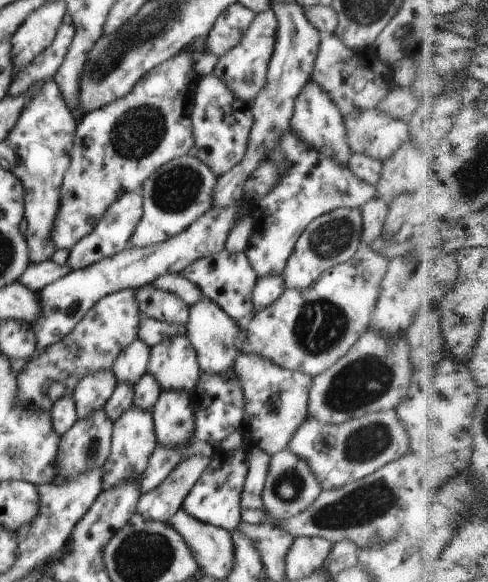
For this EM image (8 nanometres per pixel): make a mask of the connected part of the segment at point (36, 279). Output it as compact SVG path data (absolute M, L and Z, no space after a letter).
M43 261L43 263L29 263L23 275L17 279L23 287L31 291L41 291L54 281L59 281L66 273L71 271L69 265L55 263L55 261Z

